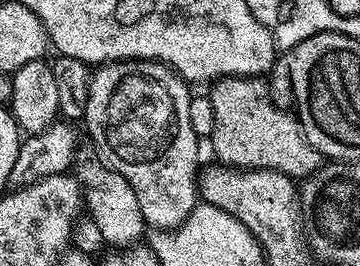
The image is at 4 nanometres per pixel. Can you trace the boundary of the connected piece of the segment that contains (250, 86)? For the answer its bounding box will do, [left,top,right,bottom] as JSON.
[208,78,324,180]

